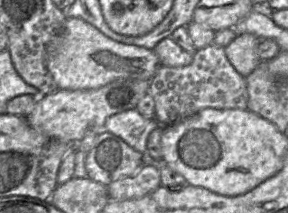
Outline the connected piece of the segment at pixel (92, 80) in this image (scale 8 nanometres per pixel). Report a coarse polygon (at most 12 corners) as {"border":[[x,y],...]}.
{"border":[[69,17],[46,47],[58,90],[150,80],[153,50]]}

